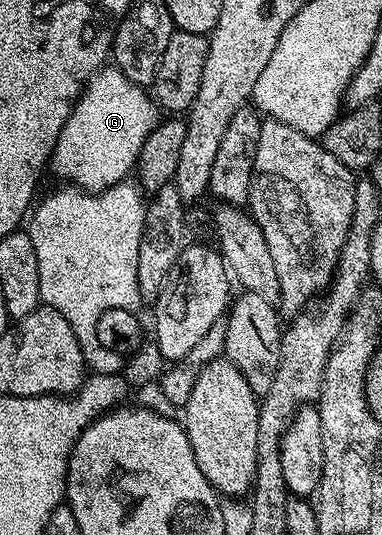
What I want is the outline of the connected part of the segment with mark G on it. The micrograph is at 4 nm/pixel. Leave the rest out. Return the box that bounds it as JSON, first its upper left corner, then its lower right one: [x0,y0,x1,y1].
[51,67,159,193]

